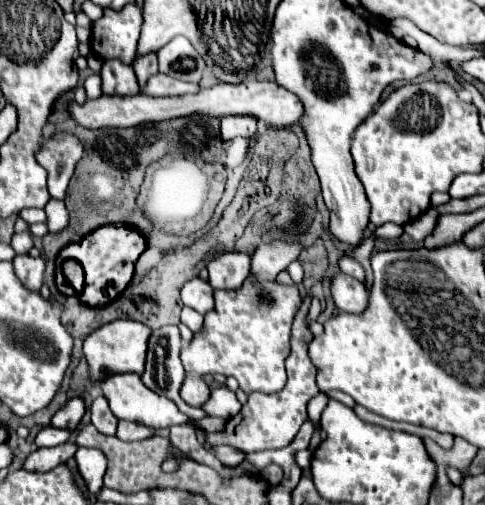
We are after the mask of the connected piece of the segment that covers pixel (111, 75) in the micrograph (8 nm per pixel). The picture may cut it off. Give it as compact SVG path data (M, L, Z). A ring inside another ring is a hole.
M104 60L102 70L102 94L104 96L134 96L138 94L138 82L132 66L120 60Z

